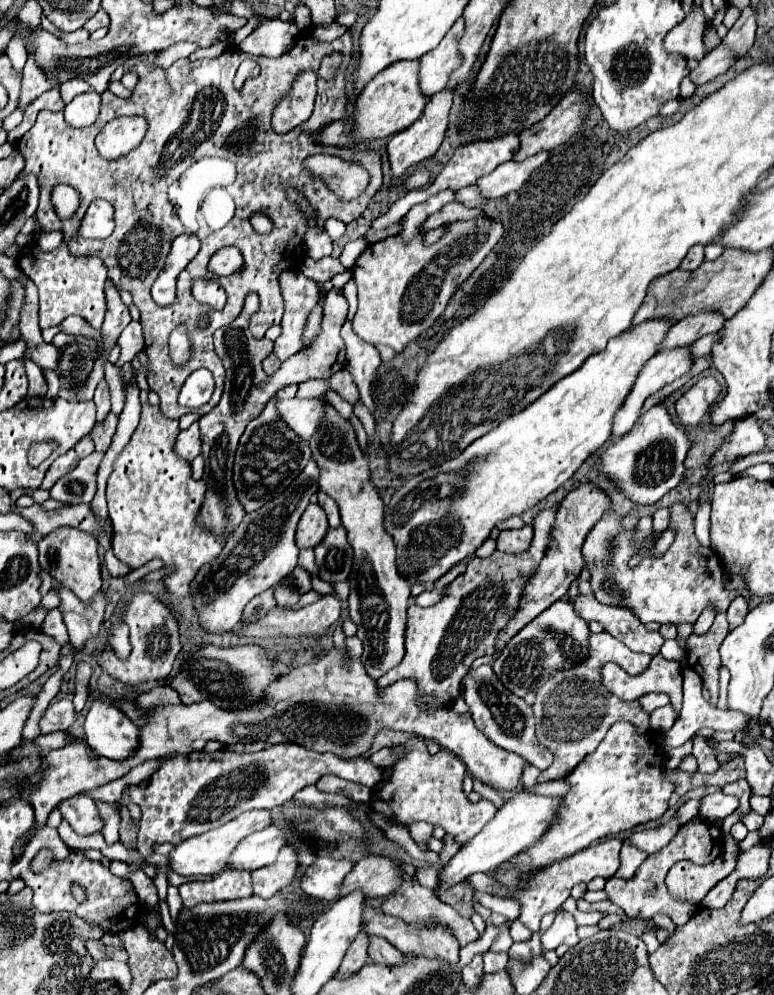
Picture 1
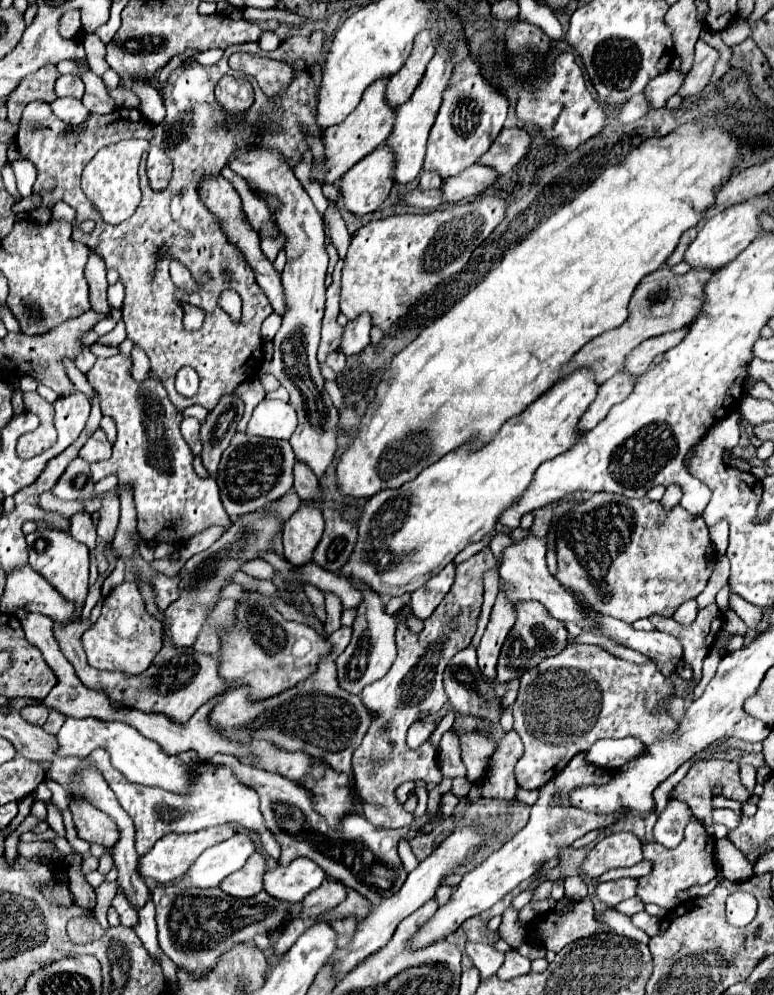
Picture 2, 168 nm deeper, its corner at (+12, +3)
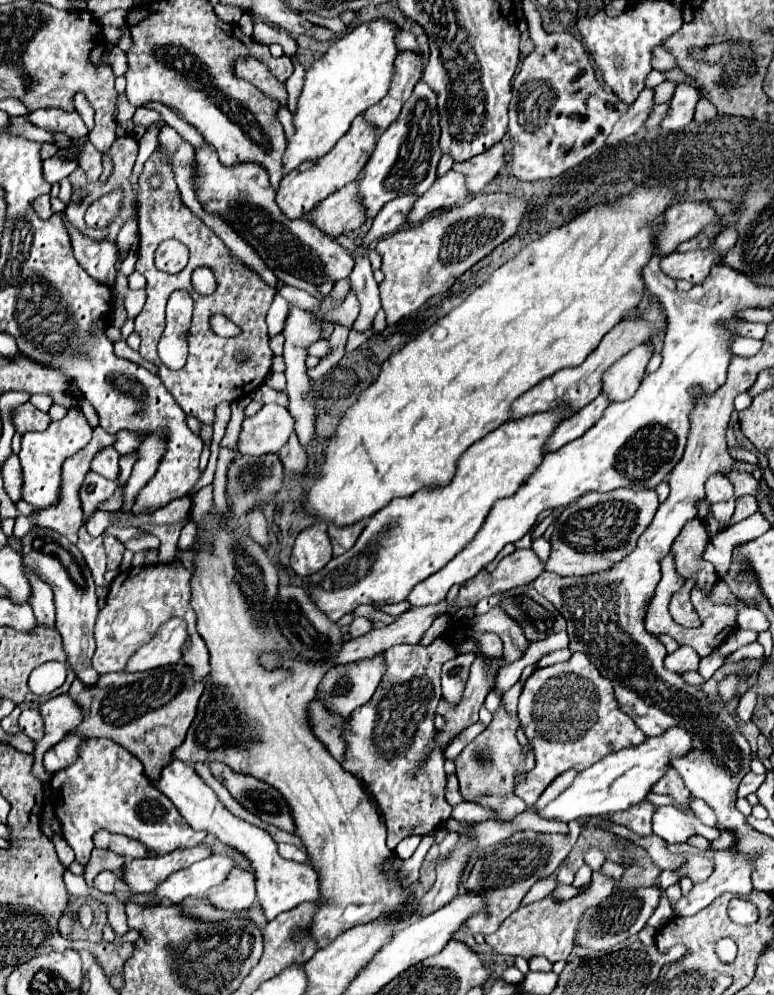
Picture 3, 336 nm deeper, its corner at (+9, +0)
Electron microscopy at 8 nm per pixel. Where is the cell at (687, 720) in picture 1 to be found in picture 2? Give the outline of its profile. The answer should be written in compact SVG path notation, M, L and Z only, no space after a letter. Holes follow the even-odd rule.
M633 736L621 738L621 740L597 740L589 750L587 758L589 762L605 768L619 768L625 762L635 760L647 750L647 746Z

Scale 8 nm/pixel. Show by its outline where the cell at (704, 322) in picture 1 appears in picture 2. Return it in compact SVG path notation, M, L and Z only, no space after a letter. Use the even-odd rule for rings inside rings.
M681 328L681 330L673 330L673 332L667 332L667 334L661 334L661 336L653 336L653 338L647 338L645 342L641 342L631 354L629 358L625 360L625 370L627 372L633 372L633 374L643 374L647 372L647 368L651 366L653 358L657 354L663 354L667 352L669 348L677 346L685 334L689 332L689 328Z

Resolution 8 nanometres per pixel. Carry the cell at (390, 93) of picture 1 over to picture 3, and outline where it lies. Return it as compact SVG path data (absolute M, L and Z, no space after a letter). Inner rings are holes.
M362 115L356 117L356 121L352 121L352 129L336 143L332 153L326 153L316 165L302 165L296 173L290 173L280 181L276 189L276 203L282 213L288 219L298 219L310 213L322 199L352 183L360 175L360 169L364 169L364 161L368 161L368 157L372 155L372 145L376 145L376 137L378 131L368 125Z

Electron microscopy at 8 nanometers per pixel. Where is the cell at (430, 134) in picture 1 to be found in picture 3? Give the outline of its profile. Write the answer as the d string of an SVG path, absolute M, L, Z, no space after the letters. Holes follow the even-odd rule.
M356 181L326 197L314 211L310 223L334 239L364 223L364 211L356 205Z

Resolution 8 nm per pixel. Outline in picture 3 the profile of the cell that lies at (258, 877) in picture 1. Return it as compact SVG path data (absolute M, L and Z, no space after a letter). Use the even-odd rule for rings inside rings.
M234 867L220 885L212 887L206 893L206 899L212 907L224 911L248 909L256 901L256 887L252 873Z

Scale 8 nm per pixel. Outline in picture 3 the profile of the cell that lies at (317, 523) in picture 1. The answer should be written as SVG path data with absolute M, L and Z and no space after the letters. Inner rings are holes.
M316 523L296 537L290 565L298 577L308 577L320 571L332 559L332 545L326 529L326 523Z

